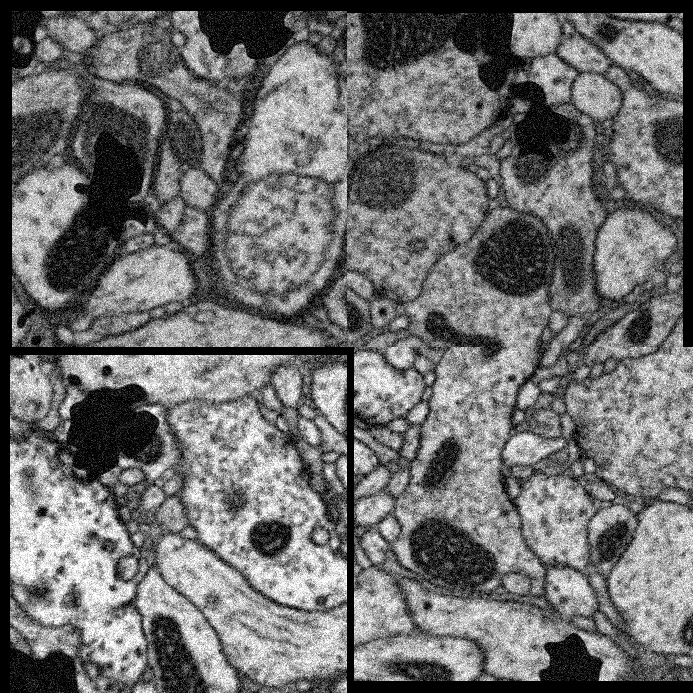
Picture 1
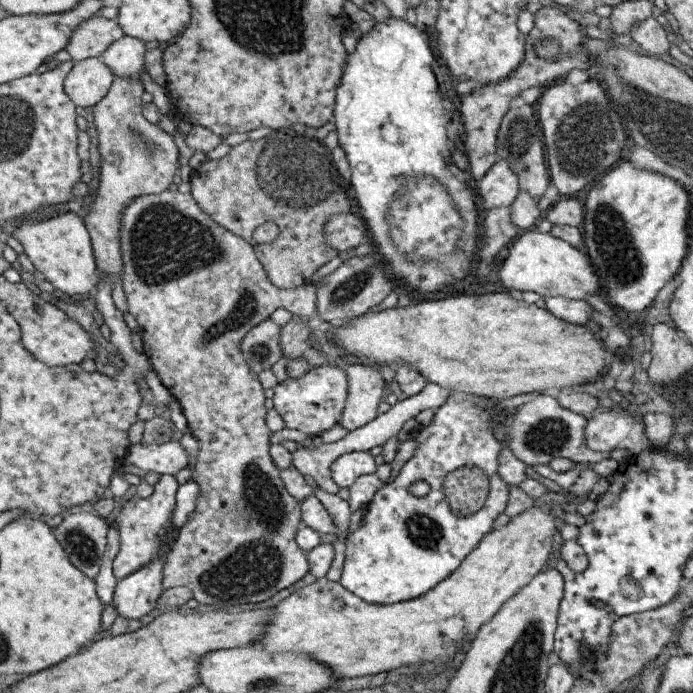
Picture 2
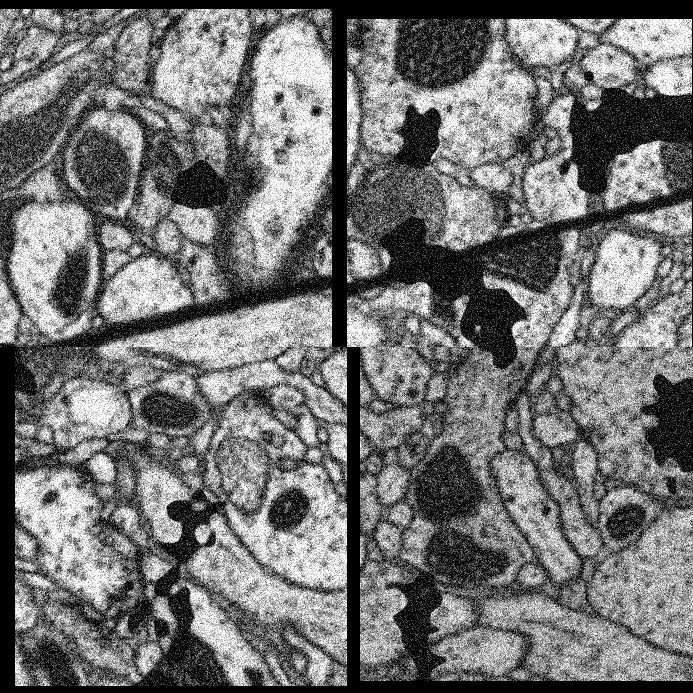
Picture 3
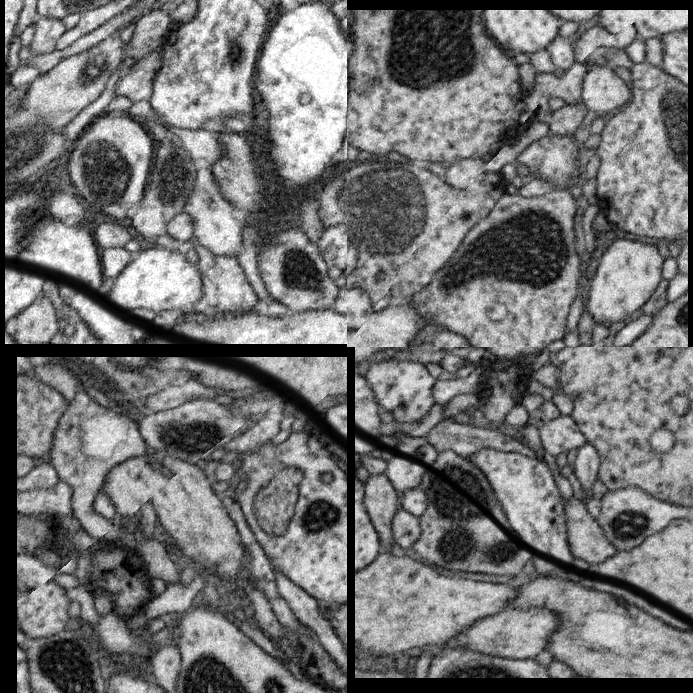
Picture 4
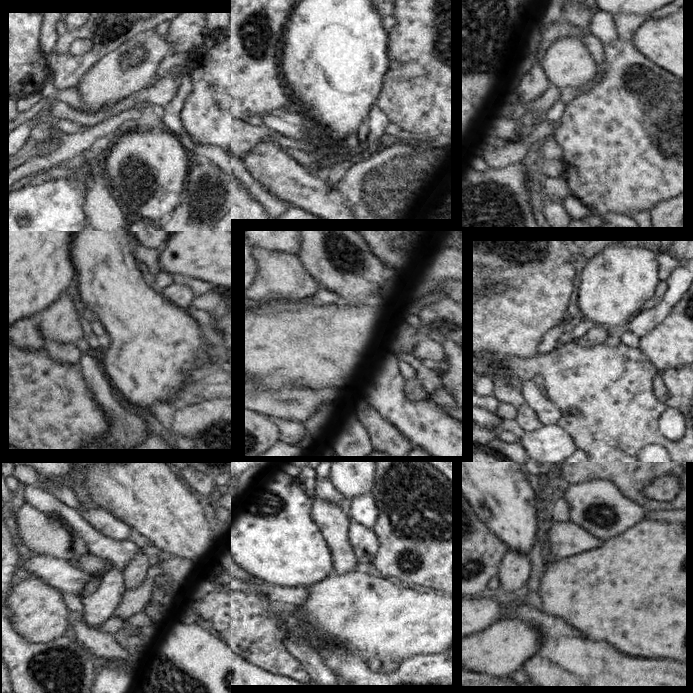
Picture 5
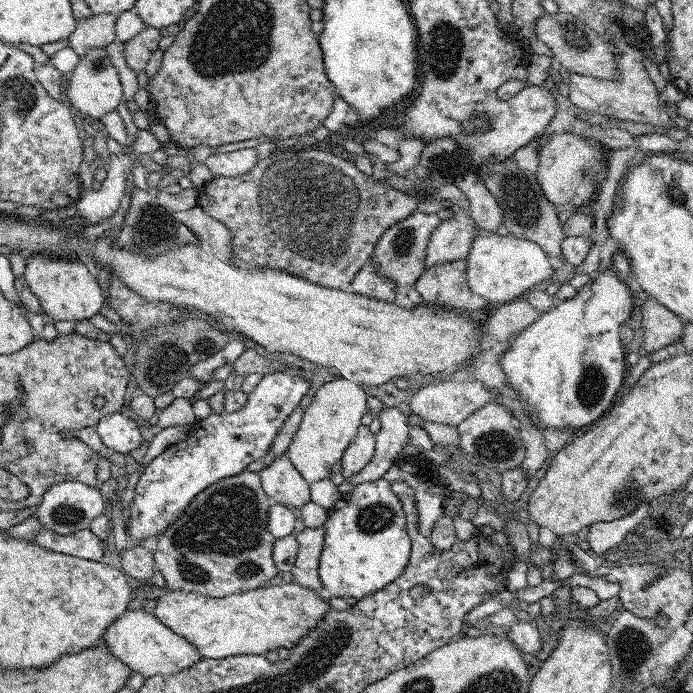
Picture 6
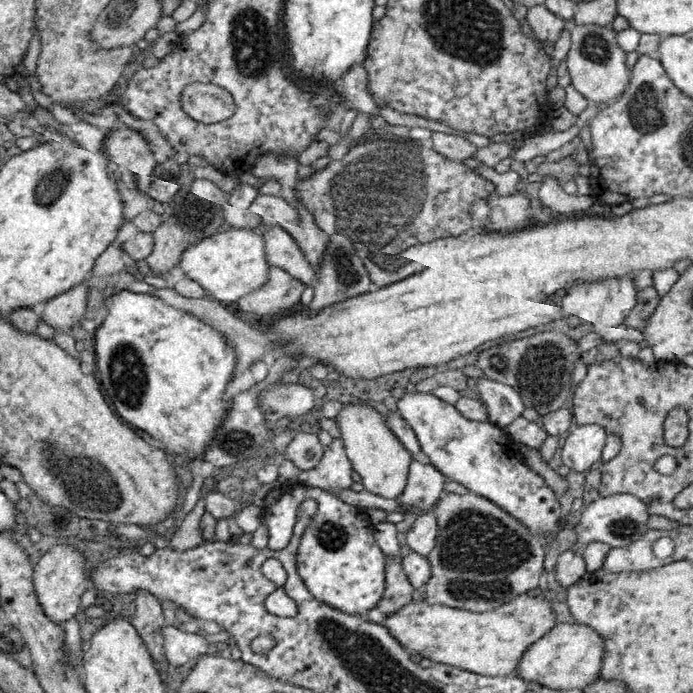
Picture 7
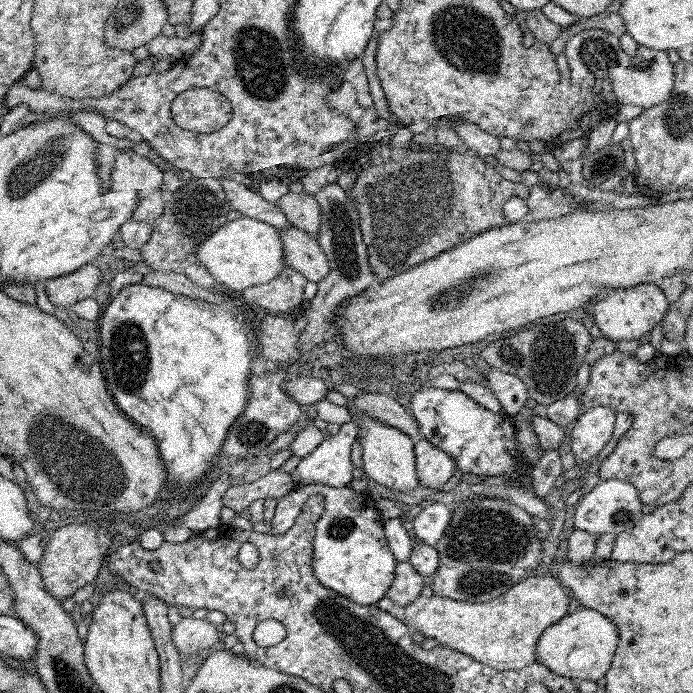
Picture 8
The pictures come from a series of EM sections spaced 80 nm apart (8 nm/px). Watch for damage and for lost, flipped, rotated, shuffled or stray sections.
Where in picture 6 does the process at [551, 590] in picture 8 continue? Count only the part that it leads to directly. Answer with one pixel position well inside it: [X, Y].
[270, 619]

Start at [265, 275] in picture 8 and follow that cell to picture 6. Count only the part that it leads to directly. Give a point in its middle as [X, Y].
[499, 268]

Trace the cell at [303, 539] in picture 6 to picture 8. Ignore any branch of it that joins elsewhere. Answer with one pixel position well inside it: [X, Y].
[406, 583]

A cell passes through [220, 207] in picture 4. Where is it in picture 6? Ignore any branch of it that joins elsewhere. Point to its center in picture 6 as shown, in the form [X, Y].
[453, 239]

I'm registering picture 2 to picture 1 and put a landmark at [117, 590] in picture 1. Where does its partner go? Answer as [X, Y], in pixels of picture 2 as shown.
[585, 582]

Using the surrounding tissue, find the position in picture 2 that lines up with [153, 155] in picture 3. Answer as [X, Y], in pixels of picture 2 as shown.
[527, 135]

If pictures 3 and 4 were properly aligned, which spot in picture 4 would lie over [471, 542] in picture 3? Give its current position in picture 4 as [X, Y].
[481, 529]

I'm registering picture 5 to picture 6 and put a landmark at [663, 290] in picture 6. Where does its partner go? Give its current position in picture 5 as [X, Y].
[60, 274]

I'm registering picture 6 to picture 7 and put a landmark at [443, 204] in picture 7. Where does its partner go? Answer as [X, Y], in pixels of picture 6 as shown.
[245, 219]

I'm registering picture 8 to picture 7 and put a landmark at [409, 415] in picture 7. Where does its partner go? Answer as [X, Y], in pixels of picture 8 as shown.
[411, 404]

